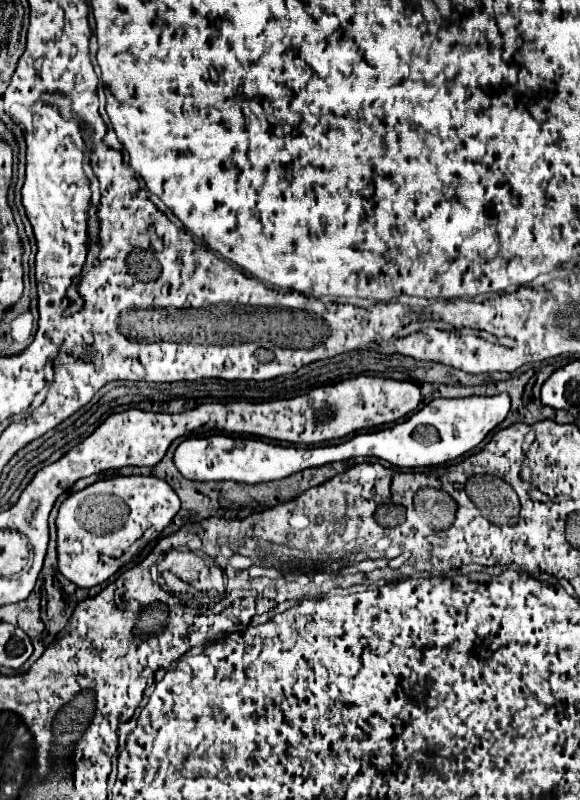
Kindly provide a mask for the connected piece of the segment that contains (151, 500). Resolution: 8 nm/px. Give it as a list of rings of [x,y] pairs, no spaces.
[[[130,475],[106,478],[70,494],[56,516],[58,570],[78,588],[102,584],[122,568],[124,552],[148,528],[160,534],[176,516],[180,500],[168,482],[156,476]]]

